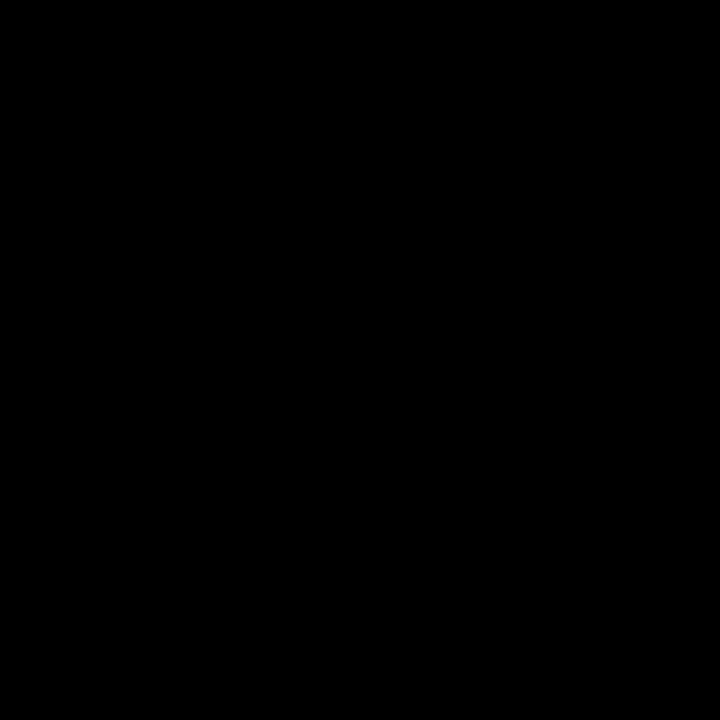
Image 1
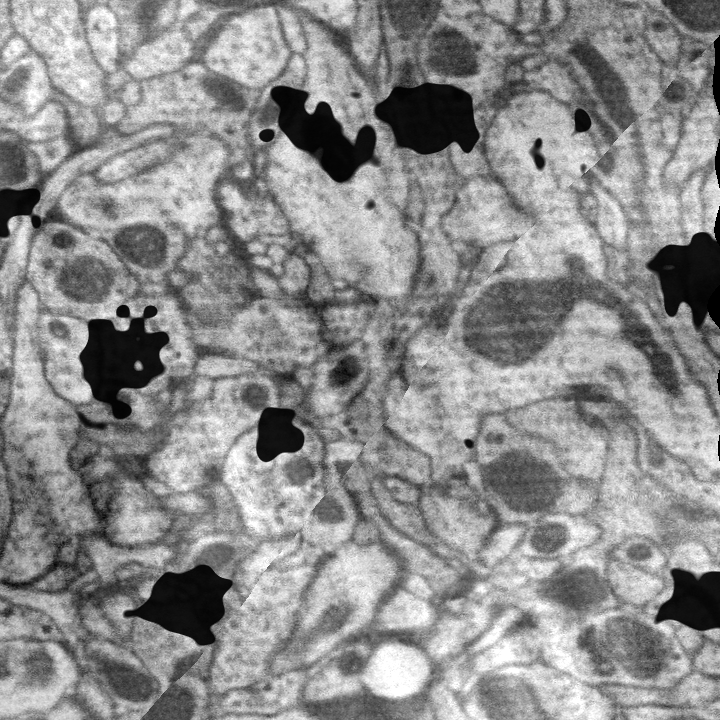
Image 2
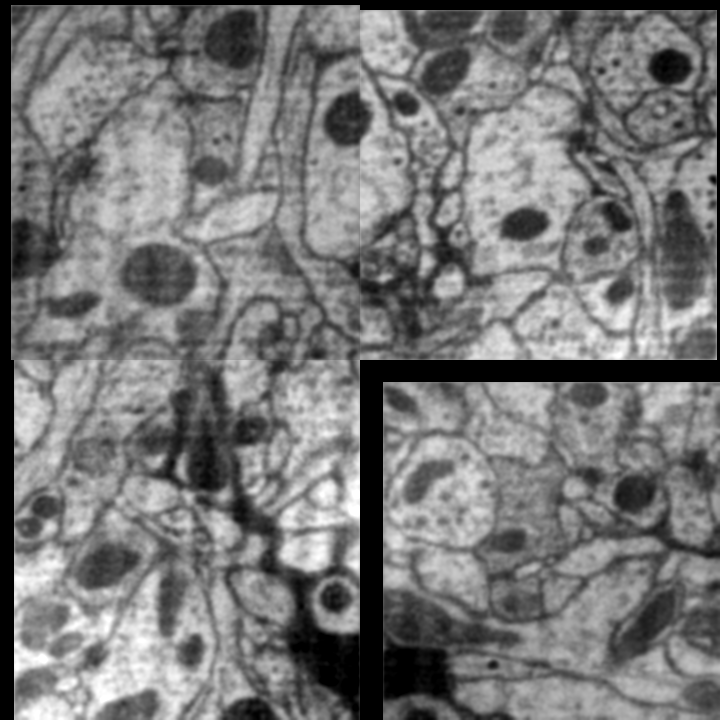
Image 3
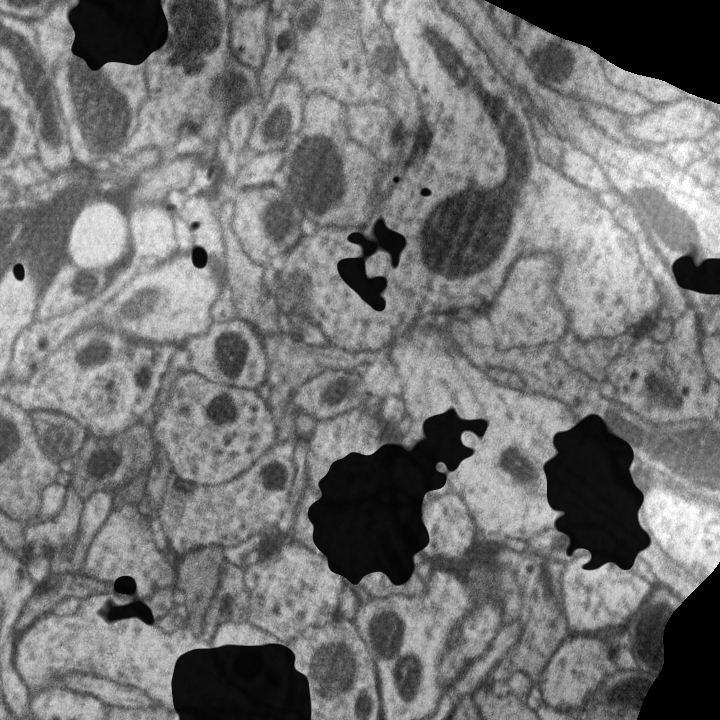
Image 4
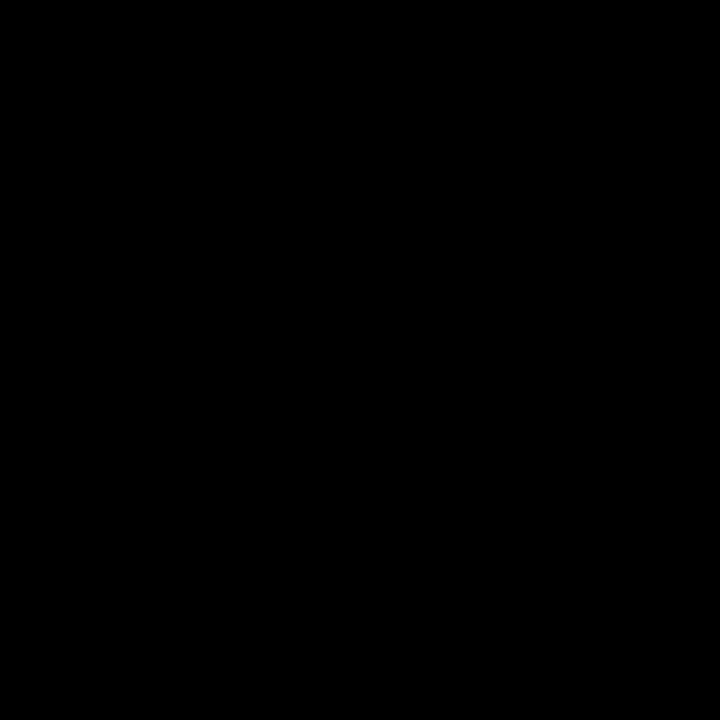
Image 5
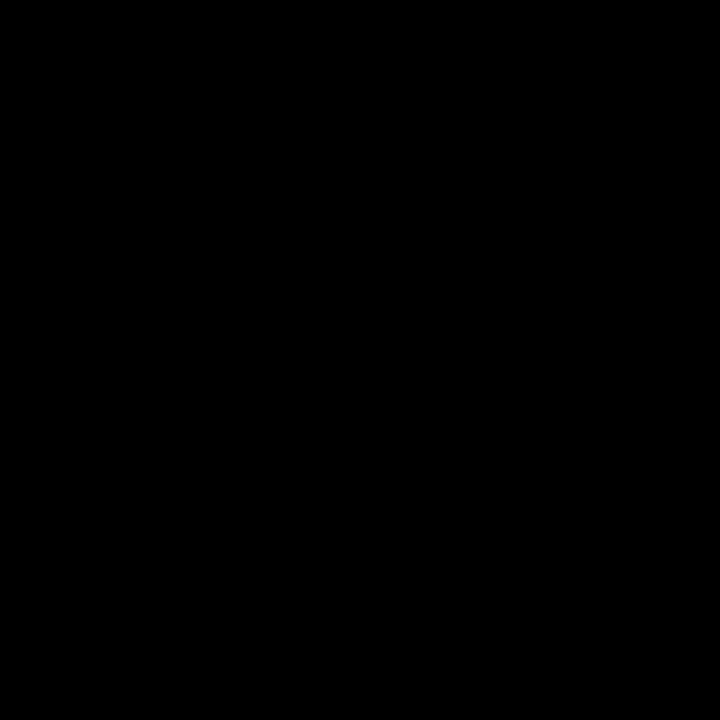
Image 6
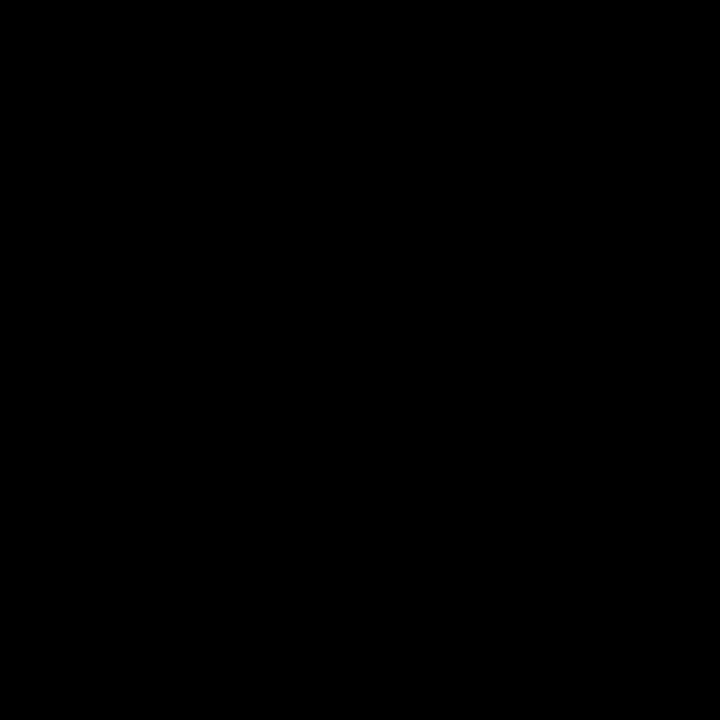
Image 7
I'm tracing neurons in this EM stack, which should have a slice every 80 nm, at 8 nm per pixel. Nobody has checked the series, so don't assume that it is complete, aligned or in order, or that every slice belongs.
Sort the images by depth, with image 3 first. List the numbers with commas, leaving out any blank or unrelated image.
3, 2, 4

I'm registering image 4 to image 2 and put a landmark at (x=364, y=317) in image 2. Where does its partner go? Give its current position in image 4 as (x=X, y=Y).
(x=382, y=395)

